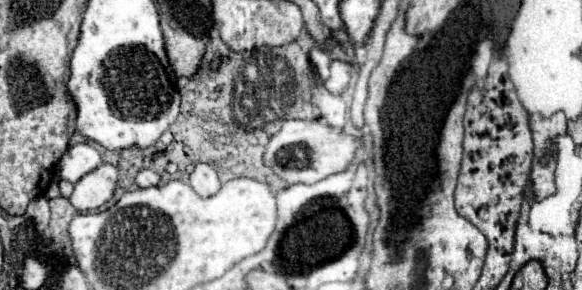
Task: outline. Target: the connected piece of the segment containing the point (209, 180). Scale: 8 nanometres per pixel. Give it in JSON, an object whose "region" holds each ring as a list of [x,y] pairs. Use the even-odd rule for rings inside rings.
{"region":[[[198,163],[194,167],[194,171],[190,175],[190,185],[200,197],[212,197],[222,187],[222,183],[218,179],[218,173],[206,163]]]}

